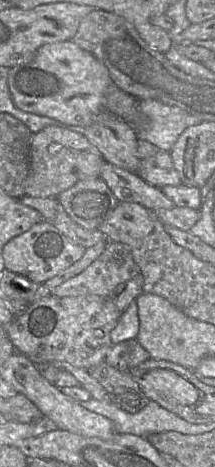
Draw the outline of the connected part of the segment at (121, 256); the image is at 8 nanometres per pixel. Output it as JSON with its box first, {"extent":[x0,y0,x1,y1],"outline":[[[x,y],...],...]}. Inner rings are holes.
{"extent":[51,242,140,298],"outline":[[[109,242],[105,251],[82,273],[51,291],[52,296],[96,295],[110,298],[115,289],[140,273],[130,248]]]}

